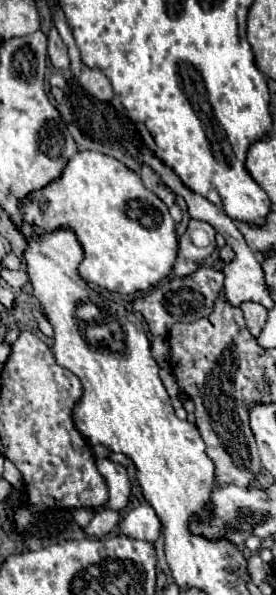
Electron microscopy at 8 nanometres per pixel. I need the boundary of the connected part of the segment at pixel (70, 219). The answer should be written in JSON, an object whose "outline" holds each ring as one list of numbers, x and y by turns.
{"outline":[[91,150,77,152,63,170,63,176,51,182,47,188,27,196,21,202,21,208,29,224,39,224,45,230,55,230,63,226,71,228,85,250,85,258,79,264,79,274,87,282,97,284,103,290,133,294,157,286,173,270,179,250,179,238,167,206,161,198,157,198,151,190,145,188,137,172,129,170,123,162,119,162,113,156]]}

